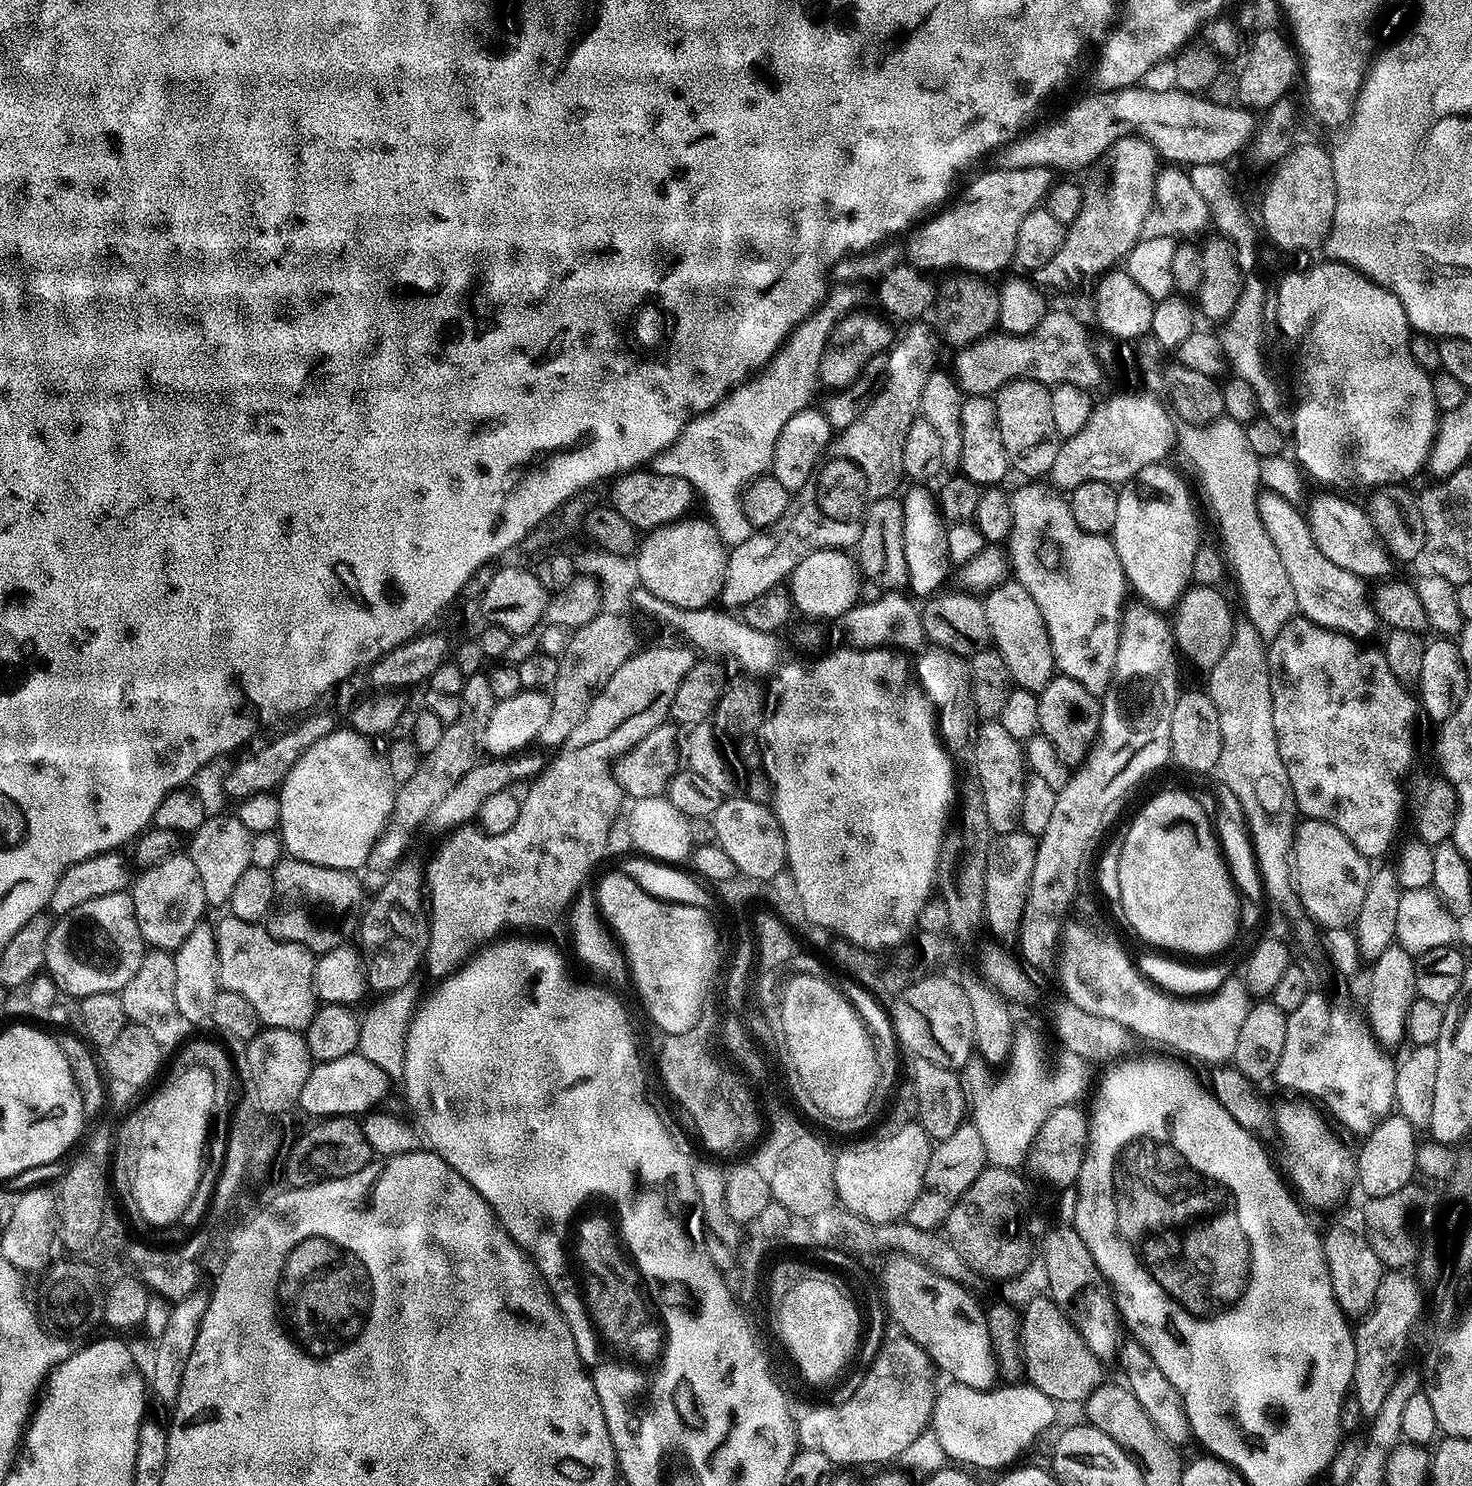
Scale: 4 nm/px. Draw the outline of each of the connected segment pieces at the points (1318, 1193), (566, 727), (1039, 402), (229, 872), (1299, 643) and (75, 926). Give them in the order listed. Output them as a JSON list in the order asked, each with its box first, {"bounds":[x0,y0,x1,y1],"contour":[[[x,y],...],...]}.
[{"bounds":[1274,1098,1356,1209],"contour":[[[1300,1098],[1288,1099],[1292,1100],[1274,1108],[1274,1128],[1276,1124],[1276,1132],[1280,1135],[1279,1167],[1295,1195],[1309,1209],[1336,1208],[1356,1184],[1356,1157],[1353,1149],[1348,1149],[1332,1133],[1333,1125],[1324,1121],[1325,1113],[1319,1107]]]},{"bounds":[538,610,637,750],"contour":[[[602,610],[590,618],[586,626],[575,629],[569,635],[572,637],[564,648],[564,656],[559,657],[558,678],[550,689],[550,719],[546,726],[542,726],[538,737],[538,744],[544,748],[555,750],[562,742],[566,742],[566,738],[570,738],[574,726],[582,722],[592,699],[604,689],[610,678],[614,678],[614,670],[618,670],[618,666],[622,666],[622,662],[626,662],[637,651],[636,636],[627,618],[608,611]]]},{"bounds":[994,380,1062,478],"contour":[[[1012,380],[1006,386],[1002,386],[994,396],[998,414],[998,430],[1002,434],[1002,446],[1006,446],[1011,471],[1021,472],[1024,478],[1047,477],[1054,466],[1054,454],[1058,454],[1062,443],[1058,430],[1054,430],[1054,417],[1050,406],[1051,393],[1052,388],[1047,384],[1039,384],[1033,380]]]},{"bounds":[186,814,254,905],"contour":[[[235,814],[228,816],[209,815],[198,826],[196,832],[191,833],[189,842],[186,844],[186,855],[194,862],[198,869],[198,878],[202,878],[202,894],[206,894],[206,905],[227,905],[230,893],[238,878],[244,871],[252,867],[250,862],[250,842],[254,833],[242,826],[240,819]]]},{"bounds":[1267,614,1422,858],"contour":[[[1299,614],[1278,630],[1278,634],[1267,645],[1268,673],[1270,674],[1270,694],[1274,710],[1274,734],[1278,738],[1278,754],[1282,754],[1282,766],[1286,766],[1286,774],[1290,774],[1290,786],[1294,790],[1296,807],[1301,817],[1309,820],[1330,822],[1350,838],[1350,842],[1361,854],[1369,858],[1380,856],[1392,844],[1396,831],[1400,828],[1400,815],[1404,812],[1404,779],[1412,768],[1412,759],[1416,756],[1416,715],[1421,715],[1422,709],[1417,697],[1412,696],[1405,685],[1390,674],[1390,666],[1386,663],[1383,651],[1379,647],[1367,648],[1367,643],[1357,637],[1347,636],[1345,632],[1335,632],[1329,628],[1318,626]]]},{"bounds":[44,891,145,997],"contour":[[[123,891],[90,898],[90,902],[82,902],[82,906],[74,906],[74,910],[59,917],[50,930],[44,962],[47,975],[65,997],[103,992],[119,994],[126,982],[134,978],[138,966],[142,966],[145,951],[142,930],[138,930],[138,918],[134,918],[134,902]]]}]

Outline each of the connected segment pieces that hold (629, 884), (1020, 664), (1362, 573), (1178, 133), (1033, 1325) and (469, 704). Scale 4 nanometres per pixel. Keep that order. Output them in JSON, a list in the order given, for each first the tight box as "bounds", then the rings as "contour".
[{"bounds":[596,870,714,1034],"contour":[[[621,870],[608,872],[601,878],[600,885],[596,888],[596,900],[600,903],[599,915],[606,921],[607,927],[614,933],[627,956],[631,983],[636,983],[649,1018],[664,1034],[670,1030],[690,1027],[692,1019],[698,1018],[696,1008],[700,1008],[704,984],[708,980],[708,972],[712,972],[709,952],[714,950],[714,933],[708,928],[708,919],[703,916],[702,909],[652,897]]]},{"bounds":[983,578,1056,693],"contour":[[[1014,578],[992,588],[983,597],[986,622],[990,626],[994,651],[1006,662],[1008,679],[1015,687],[1040,693],[1051,682],[1056,663],[1052,657],[1050,634],[1042,622],[1042,610],[1030,598],[1030,590]]]},{"bounds":[1306,490,1394,578],"contour":[[[1320,490],[1317,496],[1308,500],[1306,507],[1306,519],[1310,528],[1310,534],[1314,536],[1314,542],[1318,544],[1318,550],[1334,562],[1334,566],[1342,566],[1342,570],[1350,570],[1356,576],[1369,578],[1384,578],[1394,565],[1393,557],[1389,556],[1387,548],[1380,541],[1380,536],[1374,530],[1367,511],[1360,508],[1352,500],[1343,500],[1335,496],[1335,491]]]},{"bounds":[999,86,1254,174],"contour":[[[1133,86],[1130,88],[1118,88],[1114,92],[1101,92],[1099,90],[1093,91],[1093,96],[1088,96],[1085,100],[1080,100],[1077,104],[1072,104],[1064,113],[1061,114],[1057,120],[1052,120],[1049,124],[1040,124],[1037,128],[1032,128],[1027,132],[1027,130],[1021,131],[1019,135],[1015,138],[1009,139],[1007,143],[1003,145],[1004,153],[1000,156],[999,163],[1005,168],[1051,168],[1053,170],[1059,170],[1061,168],[1061,173],[1072,174],[1072,171],[1075,168],[1084,168],[1087,169],[1089,166],[1096,163],[1100,159],[1100,156],[1109,148],[1114,142],[1125,138],[1136,137],[1144,140],[1149,144],[1149,146],[1156,151],[1157,157],[1161,161],[1171,162],[1173,165],[1179,166],[1193,166],[1195,164],[1204,164],[1204,163],[1216,163],[1224,164],[1228,162],[1228,159],[1231,158],[1235,152],[1245,151],[1246,145],[1251,141],[1254,135],[1254,120],[1252,124],[1253,113],[1249,109],[1243,106],[1233,106],[1232,104],[1228,105],[1215,105],[1214,102],[1208,100],[1203,95],[1197,94],[1195,92],[1184,92],[1179,90],[1179,88],[1173,86],[1171,88],[1146,88],[1143,86]]]},{"bounds":[1020,1295,1105,1405],"contour":[[[1047,1295],[1034,1297],[1022,1308],[1020,1351],[1024,1354],[1027,1383],[1061,1405],[1079,1405],[1105,1379],[1100,1369],[1103,1368],[1102,1362],[1090,1354],[1090,1346],[1086,1346],[1082,1334],[1078,1334],[1076,1327]]]},{"bounds":[361,672,496,895],"contour":[[[479,672],[464,681],[460,695],[462,702],[461,713],[456,722],[445,727],[441,741],[434,749],[426,752],[420,760],[413,777],[406,783],[397,787],[395,802],[390,818],[383,828],[382,834],[377,838],[361,875],[361,888],[369,895],[375,895],[382,890],[386,883],[390,882],[394,870],[403,861],[405,850],[410,842],[410,836],[414,830],[427,821],[430,810],[439,802],[442,802],[447,791],[451,789],[463,777],[467,771],[472,770],[480,760],[481,738],[485,733],[486,723],[493,713],[496,700],[493,691],[490,690],[489,680],[485,673]]]}]

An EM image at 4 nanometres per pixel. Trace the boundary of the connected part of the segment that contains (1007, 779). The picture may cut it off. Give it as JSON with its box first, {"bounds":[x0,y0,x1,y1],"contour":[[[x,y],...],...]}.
{"bounds":[976,719,1026,834],"contour":[[[999,719],[983,721],[982,727],[988,731],[988,741],[976,748],[976,776],[980,779],[980,791],[986,794],[988,827],[996,834],[1015,832],[1020,828],[1022,786],[1026,775],[1024,745],[1003,728]]]}

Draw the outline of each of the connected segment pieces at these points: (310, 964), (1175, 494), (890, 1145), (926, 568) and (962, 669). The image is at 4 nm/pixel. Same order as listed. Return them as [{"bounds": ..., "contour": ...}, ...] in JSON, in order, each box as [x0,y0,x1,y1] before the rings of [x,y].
[{"bounds":[215,914,318,1033],"contour":[[[224,914],[215,925],[218,946],[218,970],[223,991],[237,992],[258,1010],[264,1028],[281,1028],[303,1033],[310,1026],[318,1007],[314,986],[317,957],[301,944],[275,940],[267,927],[242,922],[242,918]]]},{"bounds":[1110,462,1202,610],"contour":[[[1161,462],[1159,464],[1151,464],[1142,470],[1138,470],[1135,480],[1125,482],[1119,485],[1116,497],[1118,498],[1118,510],[1116,517],[1114,517],[1114,526],[1110,533],[1110,539],[1113,546],[1118,550],[1118,558],[1122,562],[1122,570],[1124,571],[1124,579],[1137,592],[1139,599],[1143,603],[1149,604],[1150,607],[1157,610],[1172,610],[1175,609],[1176,604],[1181,596],[1188,591],[1192,584],[1192,571],[1194,570],[1194,554],[1201,546],[1202,537],[1200,537],[1200,526],[1192,506],[1189,494],[1186,492],[1185,486],[1182,484],[1181,478],[1170,468],[1167,468],[1167,463]]]},{"bounds":[834,1122,934,1224],"contour":[[[913,1122],[905,1128],[905,1132],[900,1132],[883,1144],[869,1144],[860,1154],[846,1148],[846,1154],[834,1166],[834,1182],[837,1201],[848,1211],[875,1224],[895,1224],[907,1217],[910,1206],[914,1206],[914,1198],[918,1198],[918,1190],[922,1190],[922,1178],[926,1178],[926,1166],[930,1162],[934,1144],[918,1122]]]},{"bounds":[902,486,950,598],"contour":[[[912,486],[902,496],[902,503],[902,538],[906,550],[908,588],[913,597],[928,598],[945,587],[944,579],[948,576],[948,568],[950,569],[946,550],[946,521],[937,507],[937,497],[924,486]]]},{"bounds":[914,646,974,750],"contour":[[[935,646],[926,648],[919,653],[921,656],[917,658],[916,664],[914,660],[914,676],[924,695],[927,696],[928,703],[934,709],[938,735],[941,741],[949,749],[954,750],[954,748],[962,747],[972,736],[974,709],[972,707],[972,673],[970,664],[965,657],[954,654],[945,648]]]}]

